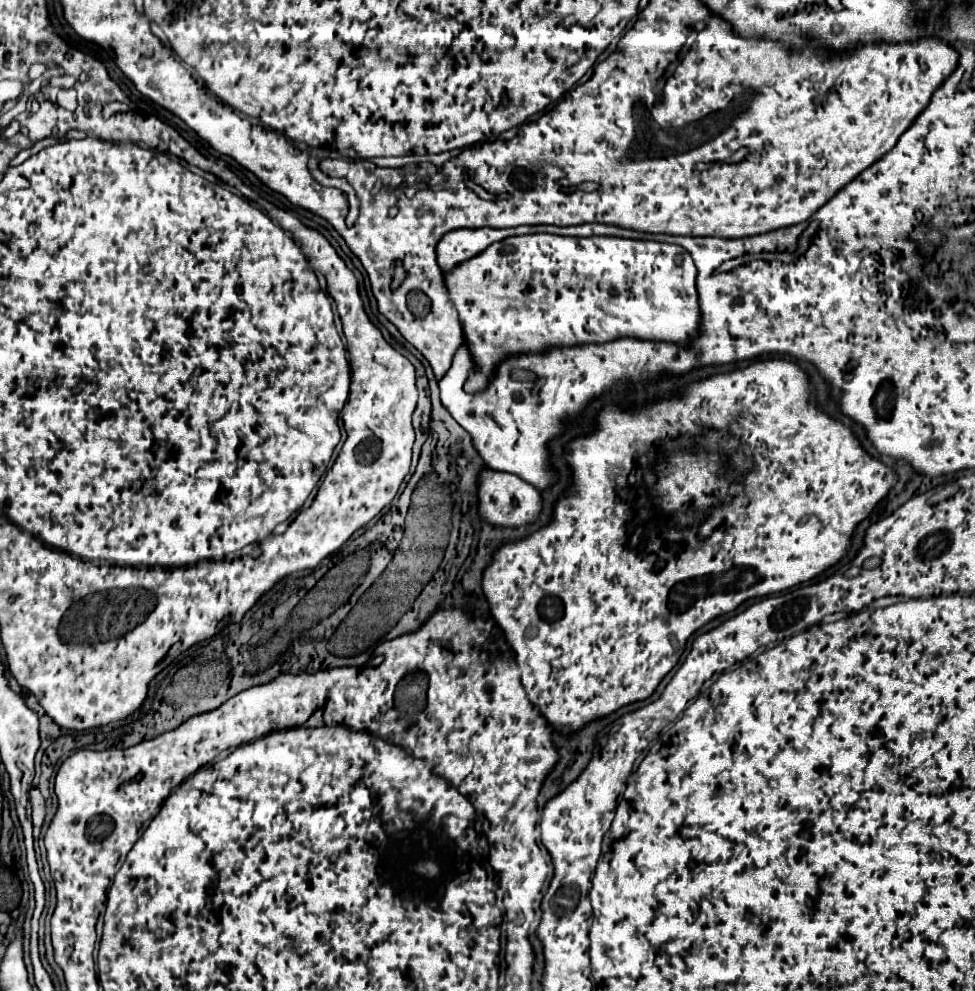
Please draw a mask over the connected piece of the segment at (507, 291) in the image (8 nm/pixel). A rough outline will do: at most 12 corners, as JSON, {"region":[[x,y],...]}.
{"region":[[521,235],[443,271],[473,359],[689,345],[679,245]]}

